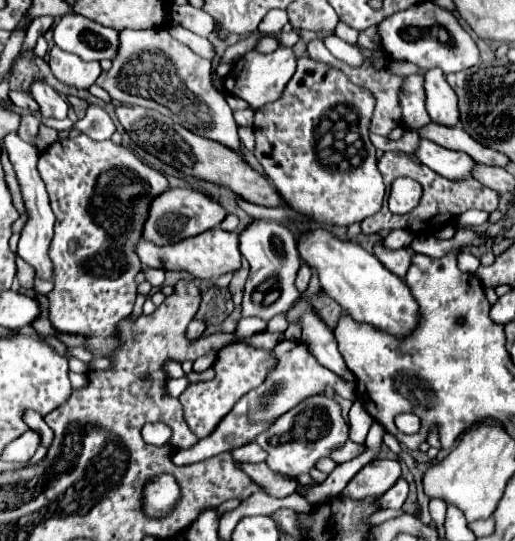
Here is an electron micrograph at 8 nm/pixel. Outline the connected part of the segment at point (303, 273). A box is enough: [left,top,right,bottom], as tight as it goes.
[296,265,312,293]

